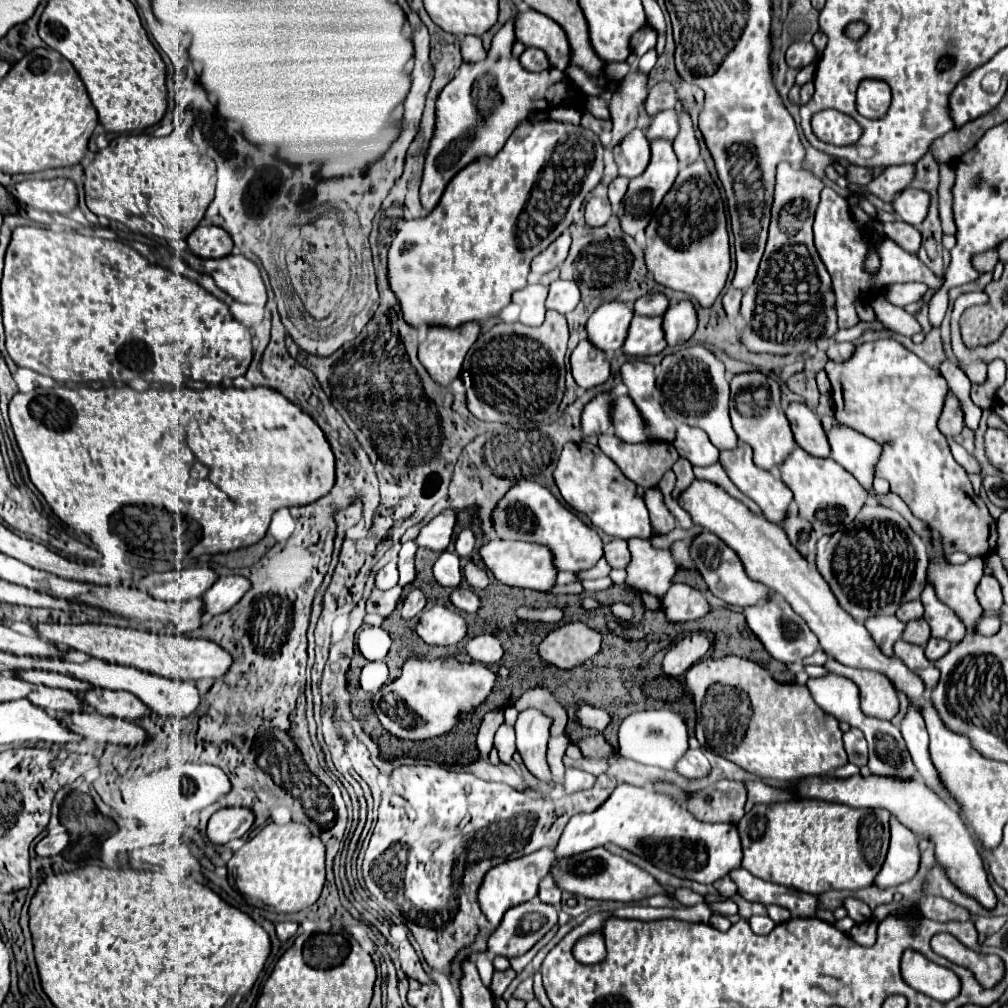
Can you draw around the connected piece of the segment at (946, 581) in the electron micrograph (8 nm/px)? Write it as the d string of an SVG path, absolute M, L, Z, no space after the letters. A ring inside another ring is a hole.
M972 558L962 566L948 566L944 562L938 562L930 568L930 580L936 588L938 598L960 616L968 632L974 630L982 614L974 596L974 588L982 578L982 564L982 558Z

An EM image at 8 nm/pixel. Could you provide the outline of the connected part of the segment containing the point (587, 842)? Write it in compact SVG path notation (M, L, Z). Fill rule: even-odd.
M618 786L612 796L592 814L576 814L564 828L556 846L558 858L570 858L590 848L614 842L626 850L650 860L654 866L700 884L712 884L730 870L742 866L742 848L734 824L698 822L682 804L660 794L636 786Z

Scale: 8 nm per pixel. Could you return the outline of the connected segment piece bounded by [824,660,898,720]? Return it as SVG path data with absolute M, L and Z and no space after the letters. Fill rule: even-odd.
M828 660L824 664L826 670L838 676L850 678L858 688L860 688L860 702L862 702L862 712L866 716L890 720L898 712L898 698L894 692L892 682L882 676L880 672L870 672L870 670L856 670L848 668L844 664L838 664L836 660Z

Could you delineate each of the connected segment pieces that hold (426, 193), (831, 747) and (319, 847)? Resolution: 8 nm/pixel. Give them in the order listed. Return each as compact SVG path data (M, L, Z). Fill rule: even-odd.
M512 20L506 22L498 34L492 40L492 46L488 50L488 58L484 62L478 64L462 64L458 74L444 86L444 90L438 96L436 102L436 130L434 130L434 140L430 142L428 148L428 156L426 156L426 166L424 166L424 178L422 178L422 186L420 186L420 204L424 214L432 212L434 206L438 204L446 184L452 180L454 174L458 174L458 170L462 170L464 166L468 166L474 158L488 154L494 156L496 152L502 150L504 142L510 138L510 134L514 132L514 128L518 126L518 122L528 118L528 112L540 110L552 110L554 106L570 104L576 102L578 94L574 92L572 84L568 82L568 78L564 76L564 72L550 68L548 72L528 72L520 66L520 62L516 58L512 58L510 50L514 44L514 24Z
M724 656L724 658L704 658L690 666L684 674L686 678L686 690L694 700L696 708L696 740L700 742L702 750L708 750L712 754L718 754L740 768L744 768L750 774L756 774L758 778L770 778L770 780L802 780L808 776L828 776L838 766L844 766L848 762L844 746L842 746L842 732L838 728L838 720L830 714L826 714L810 696L806 686L800 684L778 684L764 668L758 664L738 658L738 656ZM746 692L752 708L752 716L748 718L746 728Z
M270 822L234 852L232 862L236 864L236 886L242 894L276 906L278 914L300 912L320 898L324 886L324 854L326 848L322 840L314 836L308 826L298 822L278 826Z

